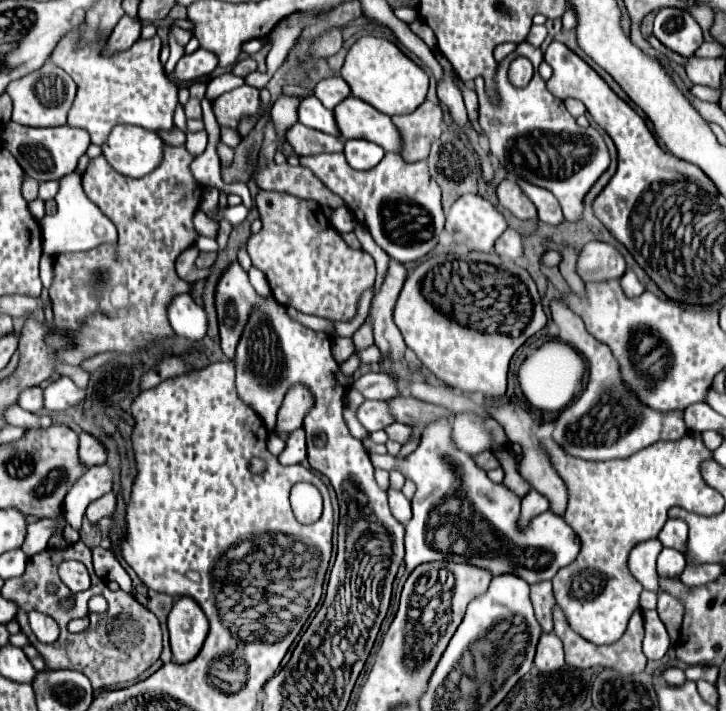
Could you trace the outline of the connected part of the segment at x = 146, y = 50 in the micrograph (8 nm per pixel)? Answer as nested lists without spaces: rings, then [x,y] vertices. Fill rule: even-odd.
[[[80,30],[66,34],[58,46],[52,52],[52,62],[56,66],[60,66],[62,70],[66,70],[74,82],[78,84],[78,94],[76,100],[68,112],[68,124],[74,128],[84,128],[90,138],[92,144],[102,146],[108,140],[110,130],[116,124],[134,124],[134,126],[142,126],[146,130],[174,130],[174,110],[178,106],[178,86],[168,78],[168,74],[164,72],[164,66],[160,62],[160,38],[154,36],[150,40],[140,38],[132,48],[114,54],[112,58],[102,58],[102,44],[100,46],[86,46],[86,48],[78,48],[78,38],[80,38]]]

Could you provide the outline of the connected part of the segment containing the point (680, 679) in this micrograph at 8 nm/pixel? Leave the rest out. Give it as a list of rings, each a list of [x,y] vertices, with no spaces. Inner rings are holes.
[[[668,668],[668,670],[664,670],[664,672],[662,672],[662,676],[664,676],[664,680],[666,680],[668,684],[674,684],[674,686],[680,686],[680,684],[684,684],[684,682],[686,682],[686,676],[684,676],[684,672],[680,672],[680,670],[674,670],[674,668]]]

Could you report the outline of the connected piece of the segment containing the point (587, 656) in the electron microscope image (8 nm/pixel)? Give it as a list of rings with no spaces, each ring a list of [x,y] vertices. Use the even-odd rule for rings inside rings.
[[[554,606],[554,634],[564,642],[564,652],[566,652],[566,664],[568,666],[574,666],[574,668],[596,668],[596,666],[602,666],[602,668],[614,668],[618,672],[624,672],[624,674],[636,674],[636,672],[642,672],[644,666],[646,666],[646,656],[642,652],[642,638],[644,638],[644,626],[642,626],[642,612],[636,610],[630,618],[630,624],[628,624],[628,630],[624,632],[624,636],[616,642],[616,644],[610,644],[610,646],[594,646],[592,642],[584,640],[580,634],[576,634],[568,624],[566,624],[566,614],[562,612],[562,608]]]

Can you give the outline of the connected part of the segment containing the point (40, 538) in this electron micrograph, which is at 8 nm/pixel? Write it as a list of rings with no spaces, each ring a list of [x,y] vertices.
[[[62,518],[60,522],[58,520],[38,520],[34,524],[28,526],[28,534],[26,534],[26,540],[22,544],[22,552],[26,556],[32,556],[32,554],[38,554],[42,552],[46,546],[48,546],[48,540],[50,536],[58,530],[58,528],[64,528],[68,526],[68,520]]]

